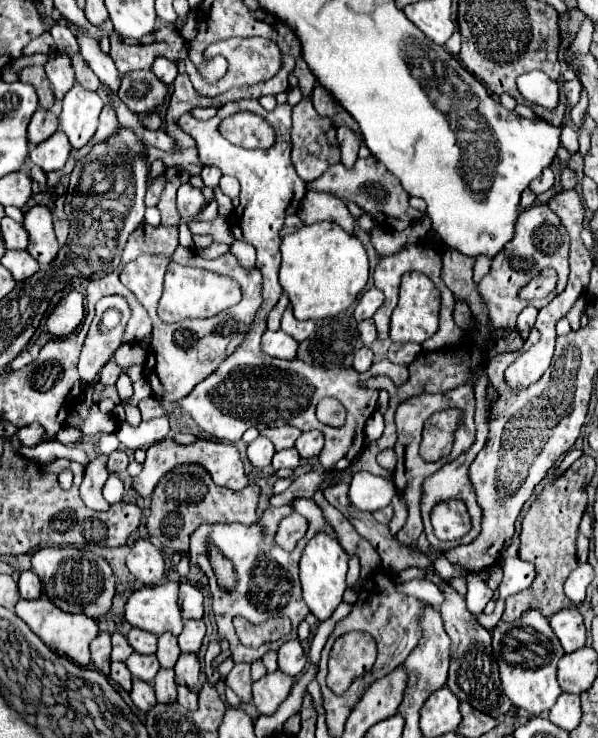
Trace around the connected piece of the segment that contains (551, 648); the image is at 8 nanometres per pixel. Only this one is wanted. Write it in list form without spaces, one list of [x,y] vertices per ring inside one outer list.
[[[530,610],[520,618],[520,622],[514,624],[500,622],[492,630],[492,638],[494,638],[492,642],[494,658],[500,666],[502,690],[510,698],[510,702],[516,708],[522,708],[534,716],[548,712],[562,694],[556,682],[556,664],[564,654],[560,640],[556,638],[556,634],[548,624],[548,618],[544,618],[538,610]]]

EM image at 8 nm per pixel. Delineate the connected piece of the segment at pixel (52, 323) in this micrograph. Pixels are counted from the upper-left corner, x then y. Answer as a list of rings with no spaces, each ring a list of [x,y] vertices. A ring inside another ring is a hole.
[[[72,290],[56,304],[56,308],[46,320],[46,326],[54,338],[64,338],[64,336],[70,336],[82,324],[82,318],[84,318],[82,294]]]

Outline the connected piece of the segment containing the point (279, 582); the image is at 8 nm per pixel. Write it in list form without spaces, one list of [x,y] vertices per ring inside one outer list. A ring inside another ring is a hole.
[[[306,498],[296,500],[294,506],[282,506],[282,508],[272,508],[270,506],[262,514],[260,524],[250,526],[248,530],[240,530],[240,526],[236,526],[236,524],[222,524],[222,522],[218,522],[218,524],[202,524],[202,526],[198,526],[194,530],[194,534],[190,538],[190,550],[188,550],[190,562],[196,564],[210,580],[210,592],[214,596],[214,616],[216,616],[218,632],[220,632],[220,638],[226,638],[230,642],[230,652],[232,652],[232,660],[234,662],[254,662],[254,660],[262,658],[264,652],[278,648],[278,646],[260,646],[260,648],[242,646],[238,636],[234,634],[234,626],[232,626],[232,618],[234,616],[244,616],[246,620],[250,620],[254,624],[260,624],[260,622],[264,622],[268,618],[286,616],[286,618],[292,620],[292,632],[288,634],[288,638],[296,638],[298,624],[310,612],[306,602],[304,602],[304,598],[302,598],[302,588],[300,588],[300,578],[298,578],[298,562],[300,562],[304,546],[316,534],[332,534],[336,538],[332,526],[326,522],[320,506],[314,500],[306,500]],[[294,510],[300,512],[304,518],[308,518],[310,528],[308,528],[304,540],[292,552],[286,552],[274,542],[274,534],[278,530],[280,520],[290,516]],[[206,538],[212,540],[224,552],[224,556],[234,562],[234,566],[238,570],[238,584],[234,586],[232,592],[222,592],[218,582],[216,582],[214,570],[212,570],[212,566],[208,562],[208,554],[206,554]]]

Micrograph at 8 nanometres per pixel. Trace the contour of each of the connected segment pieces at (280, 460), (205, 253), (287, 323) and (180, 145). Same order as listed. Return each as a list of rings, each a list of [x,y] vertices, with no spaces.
[[[290,448],[290,450],[280,450],[274,454],[274,460],[272,460],[272,466],[276,470],[280,468],[296,468],[300,464],[300,456],[298,456],[298,450],[296,448]]]
[[[212,243],[210,246],[198,251],[198,254],[205,259],[214,259],[225,254],[229,247],[225,244]]]
[[[292,306],[286,308],[284,318],[282,318],[282,330],[284,330],[288,336],[292,336],[296,342],[304,342],[304,340],[314,332],[314,326],[316,326],[316,324],[314,324],[312,320],[308,320],[308,322],[296,320],[294,314],[292,314]]]
[[[178,74],[176,80],[174,80],[174,90],[172,90],[172,100],[170,100],[170,106],[168,106],[168,112],[166,112],[166,130],[176,138],[176,150],[184,150],[188,146],[194,146],[194,142],[180,142],[180,128],[176,126],[176,118],[180,118],[180,114],[184,112],[190,112],[194,110],[196,106],[202,106],[202,108],[208,108],[208,106],[222,106],[226,100],[226,94],[220,94],[216,98],[204,98],[200,94],[196,94],[188,74]]]

